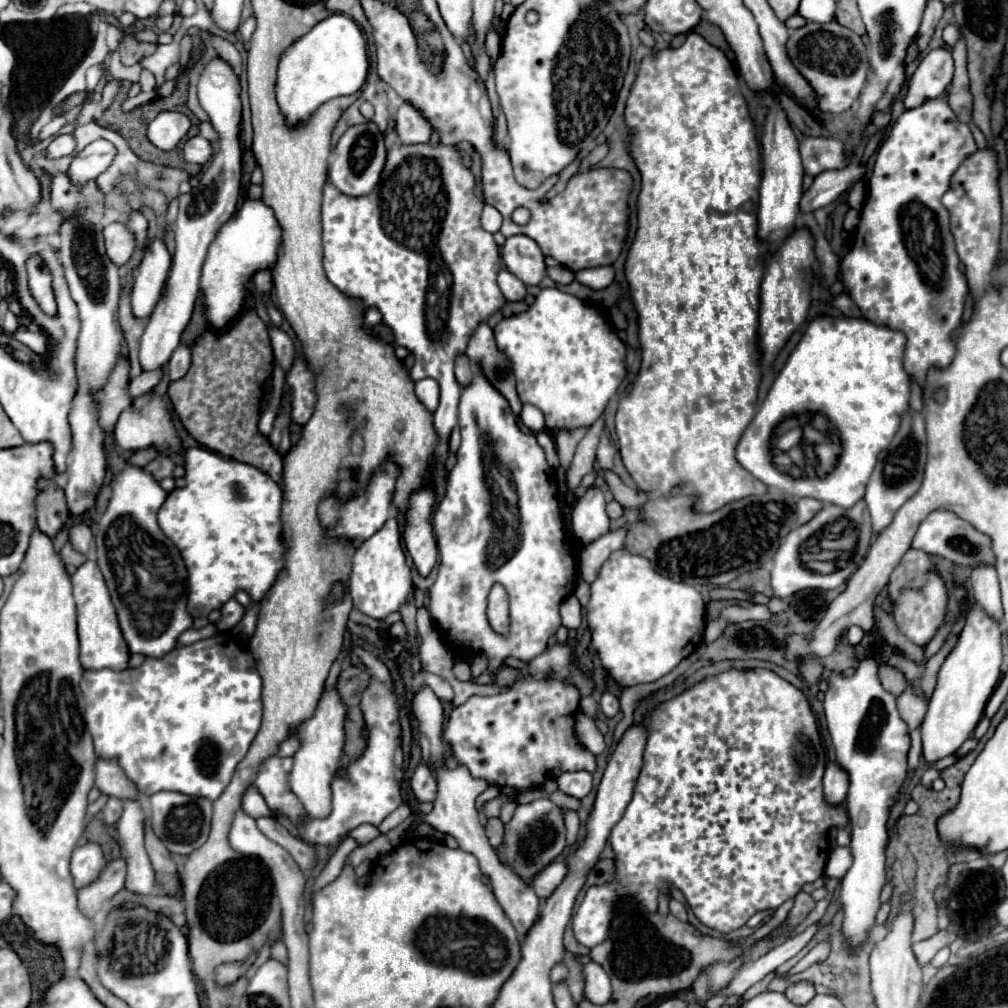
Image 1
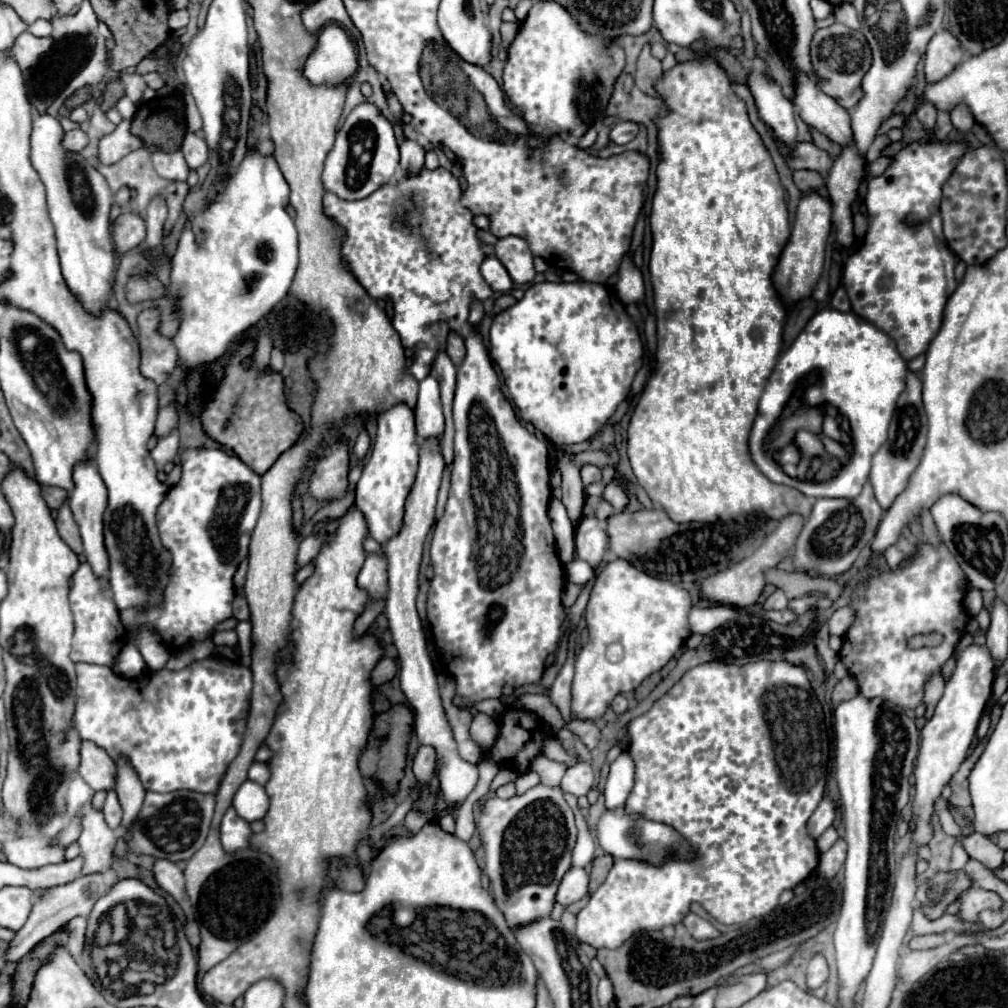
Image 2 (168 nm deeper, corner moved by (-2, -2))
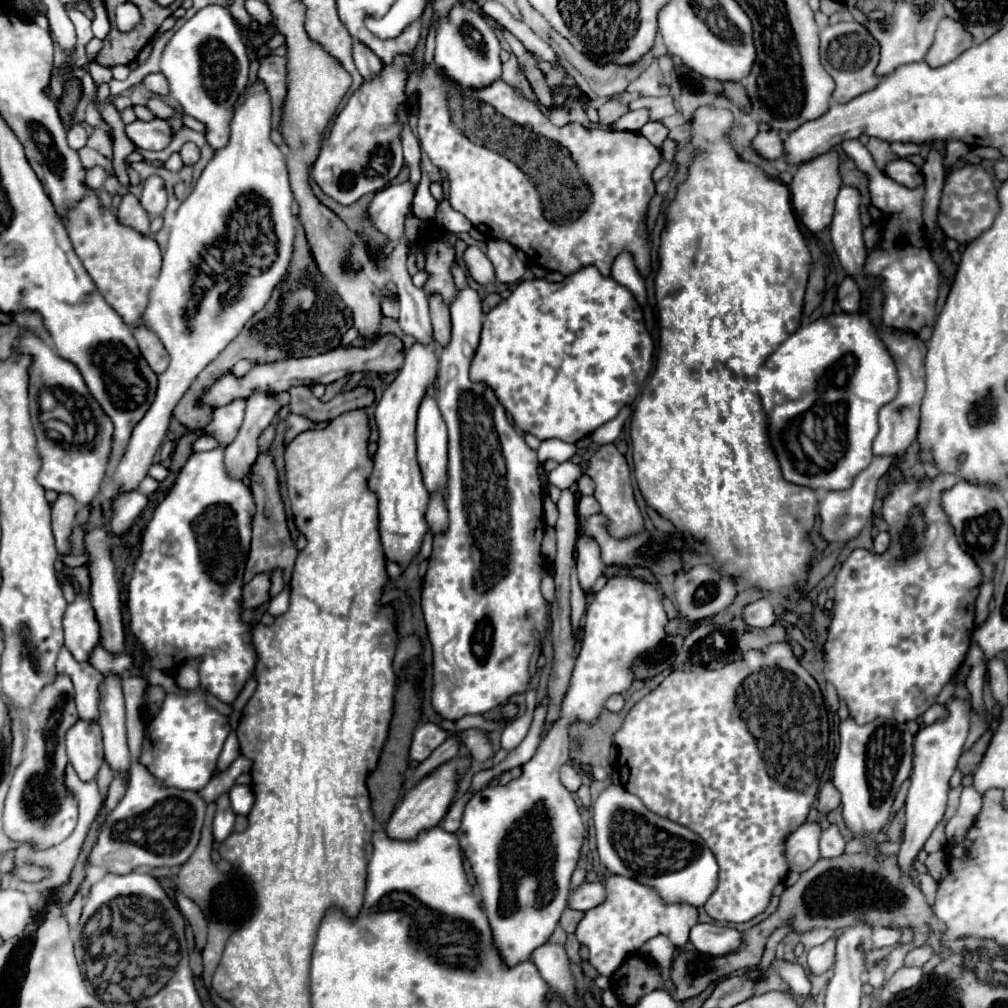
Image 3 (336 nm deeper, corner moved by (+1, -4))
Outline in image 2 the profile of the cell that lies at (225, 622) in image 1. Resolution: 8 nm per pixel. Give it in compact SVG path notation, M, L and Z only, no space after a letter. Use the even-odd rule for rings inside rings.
M235 597L235 601L233 601L233 617L237 621L247 621L249 619L249 607L247 607L245 597Z

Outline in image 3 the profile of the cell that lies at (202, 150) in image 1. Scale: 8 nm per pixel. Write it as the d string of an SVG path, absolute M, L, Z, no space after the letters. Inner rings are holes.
M184 143L184 147L180 149L180 155L184 165L194 165L200 159L200 149L194 143Z

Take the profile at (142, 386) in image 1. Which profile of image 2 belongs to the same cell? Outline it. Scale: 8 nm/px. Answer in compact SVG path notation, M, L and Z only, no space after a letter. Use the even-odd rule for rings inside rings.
M147 309L139 315L139 345L141 345L141 375L157 385L163 385L177 365L177 347L171 339L157 333L159 309Z

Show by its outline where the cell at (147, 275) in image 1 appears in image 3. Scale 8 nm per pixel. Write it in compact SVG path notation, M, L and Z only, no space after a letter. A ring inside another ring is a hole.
M150 175L144 179L144 189L140 195L140 203L142 207L150 213L150 215L162 215L162 211L166 209L166 189L164 189L164 181L160 175Z

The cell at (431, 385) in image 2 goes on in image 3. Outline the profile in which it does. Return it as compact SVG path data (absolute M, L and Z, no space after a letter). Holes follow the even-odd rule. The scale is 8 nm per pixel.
M426 395L418 409L416 425L418 463L428 493L446 493L448 483L448 437L440 409L432 395Z

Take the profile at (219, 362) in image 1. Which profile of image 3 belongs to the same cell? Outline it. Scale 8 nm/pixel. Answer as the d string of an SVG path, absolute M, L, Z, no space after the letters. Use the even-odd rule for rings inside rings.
M260 453L258 455L258 461L252 467L252 473L250 473L250 489L252 489L254 503L256 503L256 515L254 515L254 521L252 521L254 523L254 535L252 535L250 557L248 557L248 563L246 563L244 583L248 583L252 579L254 571L280 569L282 575L284 575L284 585L288 585L298 551L296 551L296 547L290 539L288 527L286 527L284 505L282 505L282 497L280 497L280 491L278 491L278 475L276 475L270 453Z

